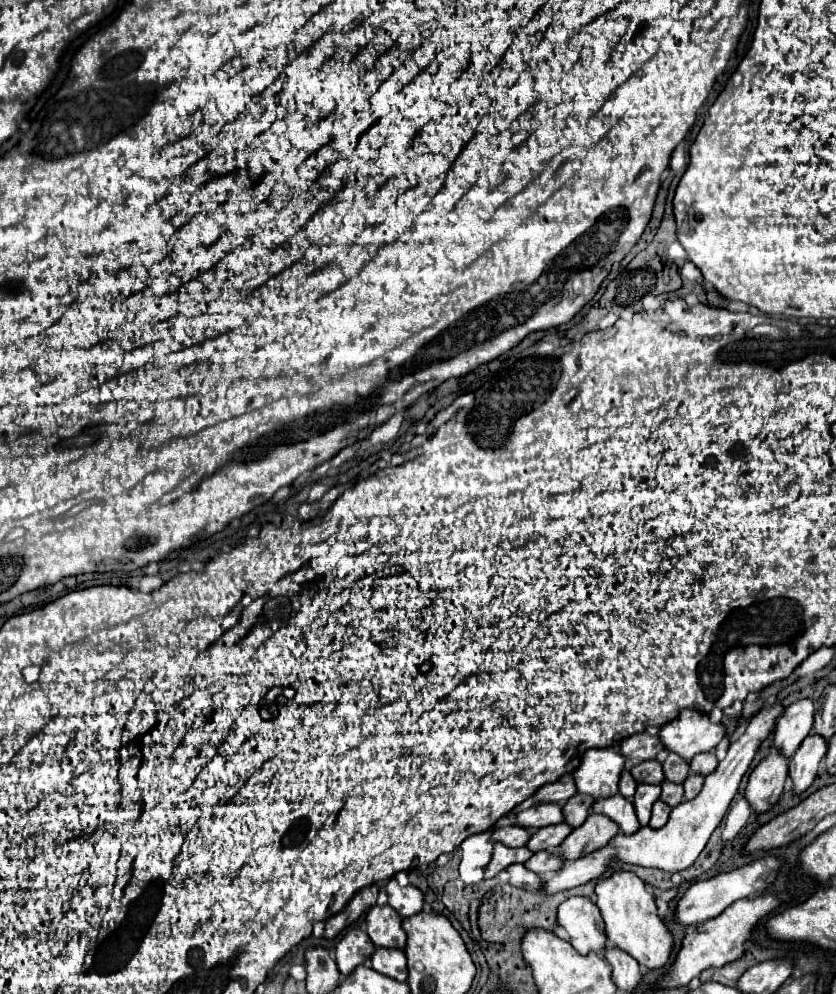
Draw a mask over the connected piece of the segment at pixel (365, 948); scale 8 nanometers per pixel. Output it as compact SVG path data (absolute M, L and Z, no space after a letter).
M350 928L336 944L336 964L338 970L348 976L354 972L356 966L368 964L370 956L374 954L374 946L366 932L360 928Z

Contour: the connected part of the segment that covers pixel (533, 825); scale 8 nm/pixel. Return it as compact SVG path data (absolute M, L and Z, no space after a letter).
M540 804L540 806L532 806L518 812L518 824L528 830L538 830L538 828L560 824L560 822L564 822L560 804Z

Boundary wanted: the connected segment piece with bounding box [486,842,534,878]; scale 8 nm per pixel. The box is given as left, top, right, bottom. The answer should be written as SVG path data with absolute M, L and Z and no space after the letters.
M494 844L494 854L492 854L492 860L486 868L486 878L494 878L498 872L506 870L510 864L516 864L516 862L526 862L534 852L532 850L526 850L526 848L508 848L504 844Z

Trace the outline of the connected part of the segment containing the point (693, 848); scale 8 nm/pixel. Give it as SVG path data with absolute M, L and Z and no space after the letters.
M774 704L770 708L760 710L748 724L746 732L734 740L728 748L726 758L718 764L718 770L712 772L710 776L704 778L704 788L702 792L694 798L694 800L686 800L682 804L678 804L676 808L672 808L670 812L670 820L666 822L666 826L654 830L650 826L640 828L636 834L618 834L608 846L586 854L578 860L568 860L564 864L564 868L560 872L556 872L552 878L544 880L544 888L542 892L546 894L554 894L560 890L568 890L568 888L576 888L580 884L586 884L590 880L600 878L612 862L622 862L622 864L636 864L636 866L646 866L646 868L658 868L658 870L666 870L666 872L680 872L686 870L694 864L694 860L700 856L700 852L704 850L708 838L712 836L712 832L716 830L716 826L720 824L720 820L726 816L728 806L740 786L742 776L748 772L750 762L760 746L760 742L774 730L778 716L784 712L784 708L780 704Z

